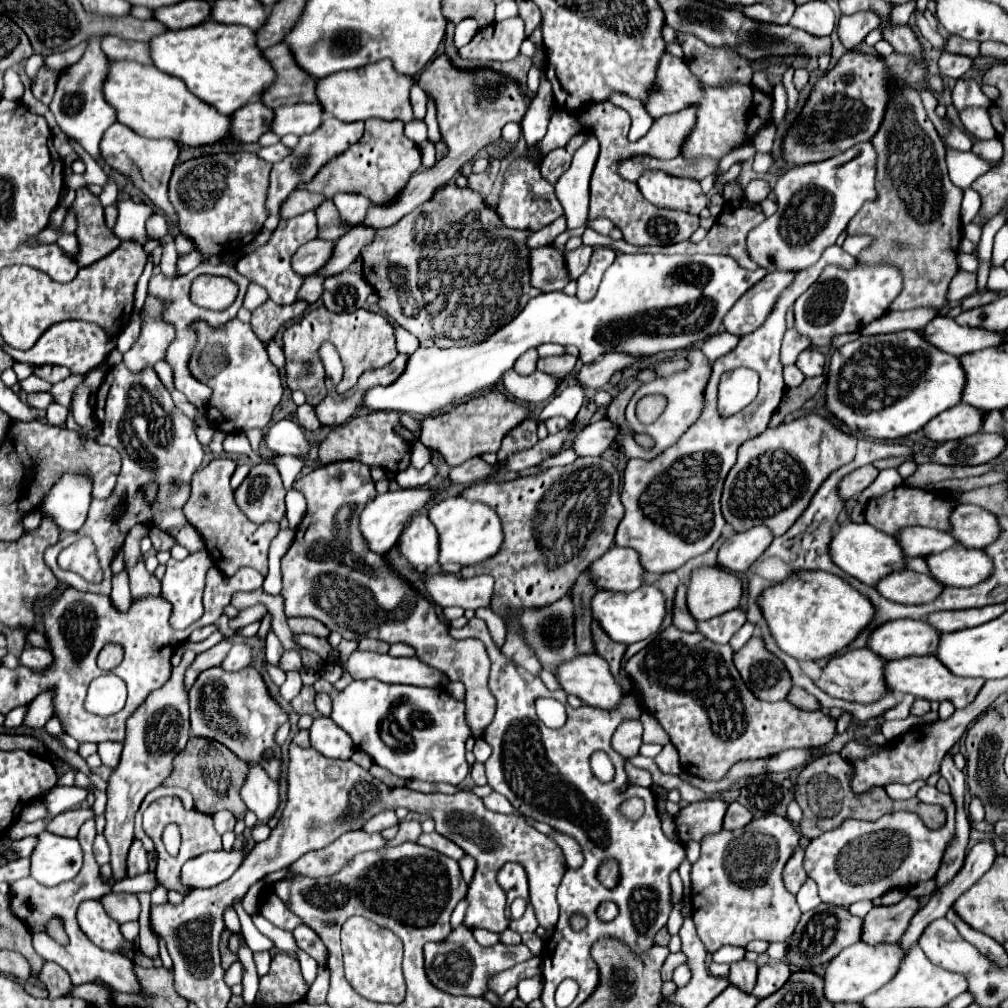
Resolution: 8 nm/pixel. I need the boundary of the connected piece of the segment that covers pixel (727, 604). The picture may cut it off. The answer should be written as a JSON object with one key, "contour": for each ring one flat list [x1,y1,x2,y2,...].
{"contour":[[701,566,691,572,687,586,687,608,701,622,739,606,741,580,721,568]]}

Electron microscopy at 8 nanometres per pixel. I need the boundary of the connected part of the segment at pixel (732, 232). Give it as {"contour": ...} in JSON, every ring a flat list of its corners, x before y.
{"contour":[[737,198,737,200,729,200,725,202,719,218,715,220,713,228,709,230,709,234,705,236,705,240,701,240,699,244,693,242,679,242,679,244,669,244,669,246,631,246,625,240,611,240,607,238,607,246,625,252,625,254,729,254,741,268,747,270,757,270,757,264,753,264,749,260,749,254,745,250,745,240,751,228,759,226,765,220,765,214,761,210,761,206,757,202,749,202,747,198]]}

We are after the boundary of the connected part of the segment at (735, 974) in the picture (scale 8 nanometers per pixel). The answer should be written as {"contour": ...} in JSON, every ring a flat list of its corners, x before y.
{"contour":[[747,960,731,964,731,972,729,972,727,980,733,986,737,986,739,990,749,994,753,990,753,986,755,986,755,980,757,980,757,964,755,962,747,962]]}

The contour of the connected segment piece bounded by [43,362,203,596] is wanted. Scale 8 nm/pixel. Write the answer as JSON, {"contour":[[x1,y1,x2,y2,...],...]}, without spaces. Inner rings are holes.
{"contour":[[125,362,113,366,105,376,101,394,95,396,95,418,101,428,101,436,97,442,103,446,113,446,123,458,123,468,117,478,117,488,115,488,113,496,107,500,95,498,91,502,89,518,83,524,83,528,71,536,59,540,57,544,49,546,45,550,43,558,45,558,45,564,53,570,53,574,67,586,73,586,83,592,97,592,97,594,107,596,111,592,111,562,113,562,115,554,119,552,119,548,123,546,125,536,129,534,129,530,135,524,153,522,155,510,153,510,153,506,145,504,143,492,141,492,143,486,147,482,155,480,159,484,157,498,161,498,161,502,163,502,163,496,167,496,167,500,169,500,167,508,181,508,183,504,177,504,177,500,173,496,185,492,185,486,191,480,193,472,201,466,203,446,199,444,199,440,193,432,193,422,173,404,169,390,161,384,153,366,147,366,141,372,127,370],[175,482,181,482,181,486,175,488],[81,536,91,536,91,540,95,544,99,566,103,568,103,580,99,584,87,582,83,576,69,572,69,570,61,570,57,566,59,552,65,546,69,546,71,542,79,540]]}

